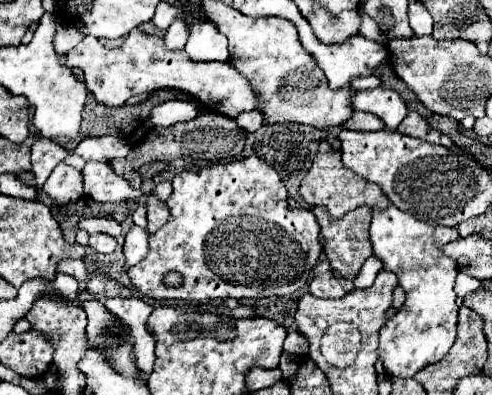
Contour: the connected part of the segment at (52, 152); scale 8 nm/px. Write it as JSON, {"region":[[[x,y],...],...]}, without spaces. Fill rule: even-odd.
{"region":[[[37,137],[33,147],[31,147],[31,163],[33,163],[33,173],[37,179],[37,194],[43,204],[48,207],[55,206],[54,201],[42,190],[43,183],[51,175],[51,171],[67,157],[67,151],[49,137]]]}

